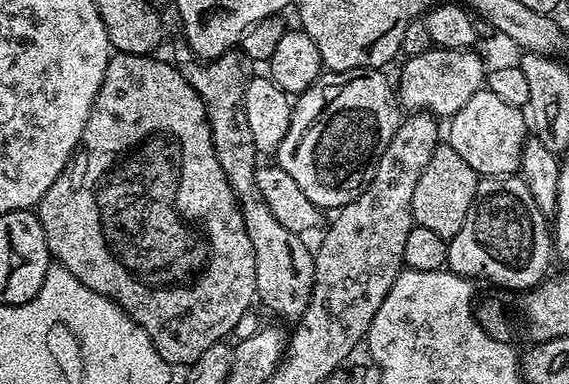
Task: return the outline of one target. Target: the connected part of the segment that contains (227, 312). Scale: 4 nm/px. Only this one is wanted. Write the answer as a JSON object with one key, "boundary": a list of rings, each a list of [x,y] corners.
{"boundary":[[[115,52],[111,60],[107,63],[105,70],[105,78],[101,82],[101,86],[95,95],[93,106],[89,110],[89,118],[85,122],[85,130],[81,134],[79,144],[75,148],[74,154],[71,155],[71,161],[65,166],[65,170],[61,170],[61,174],[57,178],[57,182],[53,182],[53,186],[49,186],[49,190],[45,190],[45,194],[40,198],[37,205],[37,215],[41,222],[41,230],[45,230],[45,238],[47,245],[51,251],[54,263],[60,268],[69,270],[69,274],[73,274],[73,278],[77,278],[77,282],[81,282],[85,286],[89,286],[89,290],[93,290],[97,294],[101,294],[105,298],[109,298],[117,306],[121,306],[129,314],[129,318],[133,318],[133,322],[137,322],[145,330],[145,334],[149,334],[149,338],[153,342],[153,346],[157,346],[157,354],[161,354],[161,358],[165,358],[165,362],[172,366],[186,366],[191,364],[197,358],[201,358],[201,354],[205,354],[205,350],[209,350],[209,346],[226,341],[227,335],[238,326],[243,320],[243,315],[251,308],[251,303],[256,303],[257,297],[257,266],[255,265],[255,254],[253,252],[253,242],[249,240],[249,234],[243,225],[243,215],[239,213],[239,206],[235,199],[235,191],[229,186],[229,182],[225,176],[225,170],[221,168],[221,162],[217,162],[217,154],[213,146],[213,138],[211,137],[211,127],[209,126],[209,118],[205,106],[201,102],[201,98],[197,94],[197,90],[179,73],[178,67],[174,64],[167,64],[164,60],[155,59],[154,55],[148,54],[138,56],[132,52]]]}

